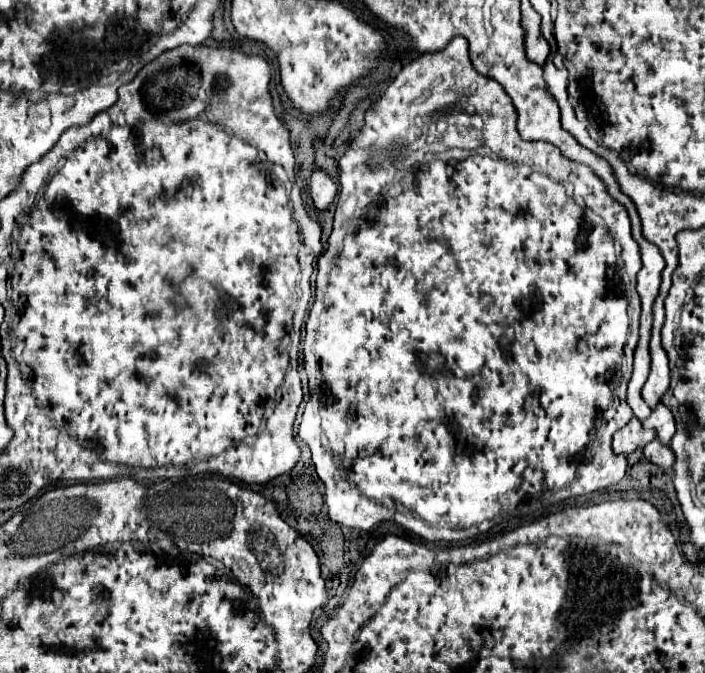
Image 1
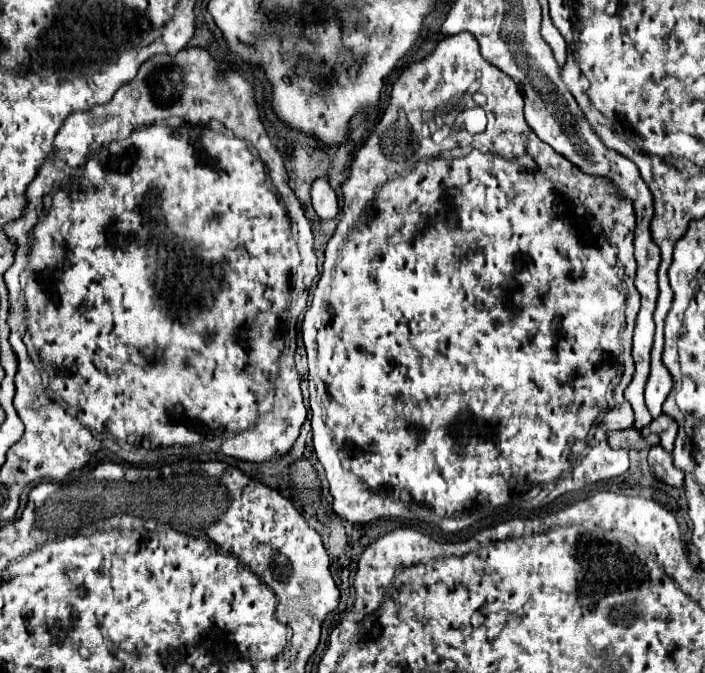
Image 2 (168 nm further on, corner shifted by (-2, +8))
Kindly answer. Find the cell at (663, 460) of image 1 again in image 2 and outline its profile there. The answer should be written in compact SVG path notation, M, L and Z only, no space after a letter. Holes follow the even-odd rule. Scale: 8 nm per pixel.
M660 445L652 447L648 451L648 465L650 465L652 475L658 481L662 481L670 487L682 487L684 485L684 473L674 467L672 455L668 451L664 451Z

